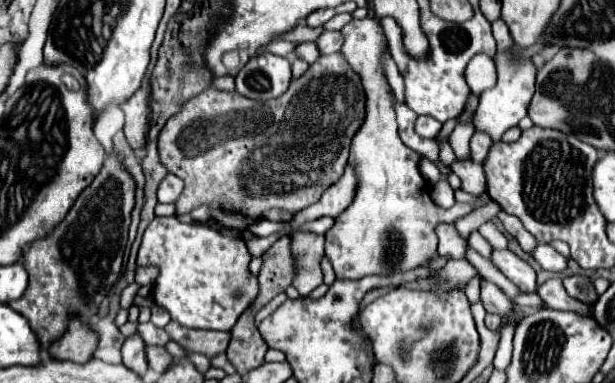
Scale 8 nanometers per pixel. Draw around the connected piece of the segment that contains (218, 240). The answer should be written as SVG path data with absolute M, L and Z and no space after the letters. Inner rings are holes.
M177 216L153 218L143 234L137 264L157 264L159 276L153 288L157 306L171 314L171 320L187 328L231 330L239 316L259 294L257 276L249 270L251 252L243 238L233 238L199 222L179 222ZM245 292L245 296L233 296Z

